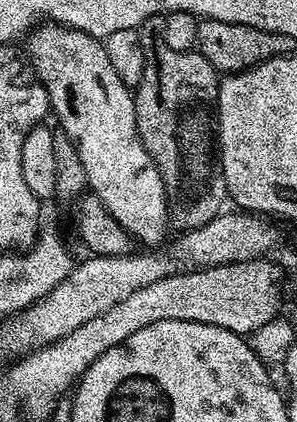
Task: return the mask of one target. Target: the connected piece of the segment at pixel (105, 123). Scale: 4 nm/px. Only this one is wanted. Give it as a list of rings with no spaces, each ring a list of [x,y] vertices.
[[[44,21],[26,36],[26,58],[33,68],[51,102],[53,119],[59,122],[58,130],[67,135],[77,147],[77,157],[81,157],[81,165],[85,165],[85,177],[90,194],[96,195],[113,213],[113,221],[121,225],[131,235],[132,240],[139,239],[148,248],[155,249],[168,238],[167,219],[169,223],[169,200],[167,186],[163,184],[163,174],[159,166],[145,149],[137,129],[137,113],[132,88],[117,77],[117,69],[113,69],[113,61],[109,61],[104,40],[94,39],[89,33],[81,33],[72,27],[64,27],[61,23]]]

